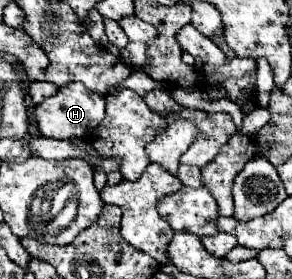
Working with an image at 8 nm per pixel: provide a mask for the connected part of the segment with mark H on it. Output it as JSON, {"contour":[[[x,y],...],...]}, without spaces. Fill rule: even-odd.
{"contour":[[[70,83],[70,85],[60,87],[56,95],[42,101],[36,107],[34,115],[36,115],[38,129],[44,137],[50,137],[50,139],[88,139],[90,133],[94,133],[94,129],[102,123],[104,109],[106,109],[104,97],[100,97],[98,93],[90,93],[90,89],[86,89],[82,83]]]}

